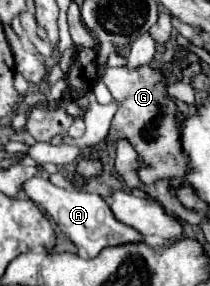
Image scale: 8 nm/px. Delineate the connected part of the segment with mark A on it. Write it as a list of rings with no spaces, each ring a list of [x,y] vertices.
[[[33,176],[33,178],[25,180],[23,192],[29,196],[29,200],[43,206],[47,210],[47,214],[55,220],[55,224],[61,228],[61,232],[67,234],[71,238],[71,242],[75,246],[83,248],[91,258],[97,256],[107,246],[119,246],[125,242],[141,242],[143,240],[139,236],[139,232],[135,232],[133,228],[127,228],[125,224],[119,224],[119,220],[115,220],[115,216],[111,216],[111,208],[99,194],[65,190],[65,188],[53,186],[49,180],[45,180],[41,176],[39,178]]]

